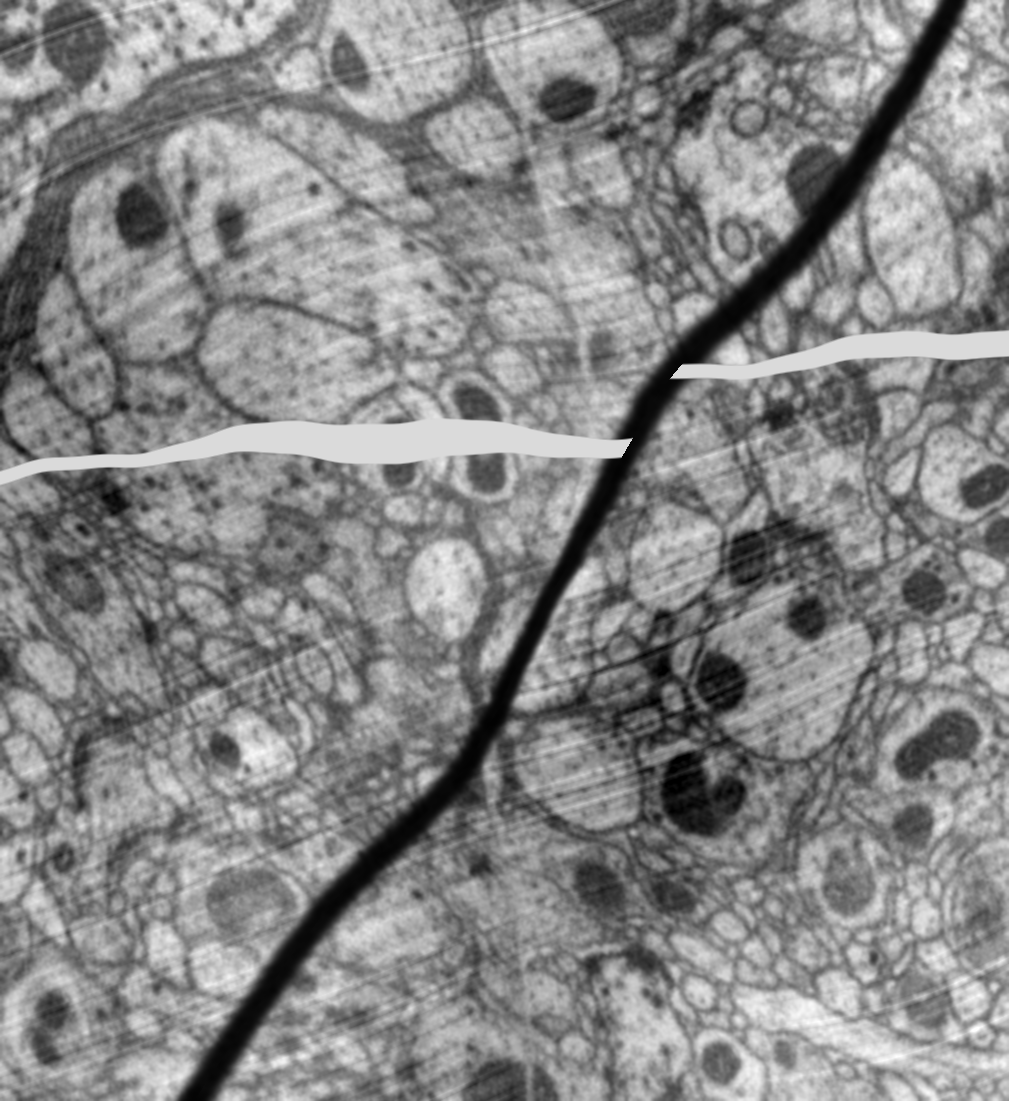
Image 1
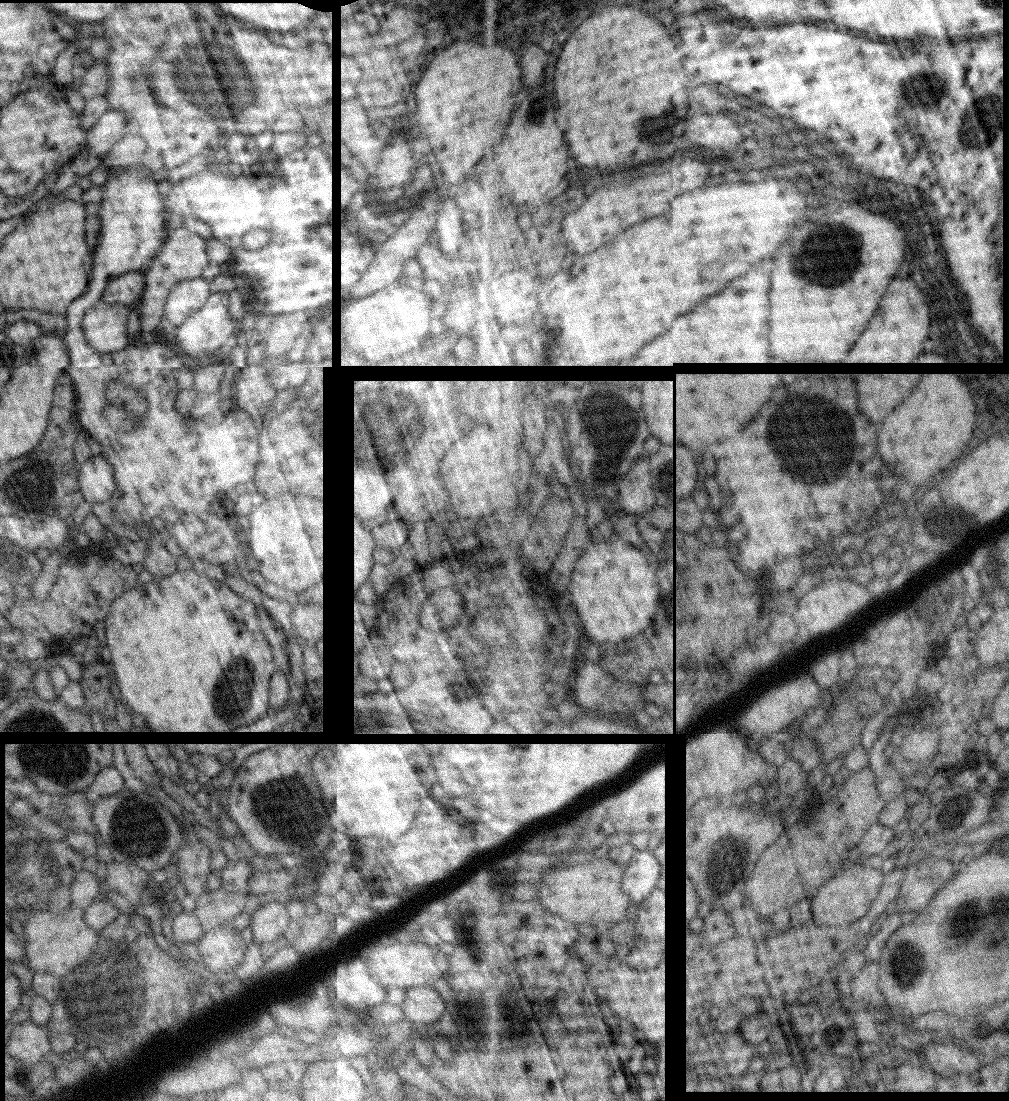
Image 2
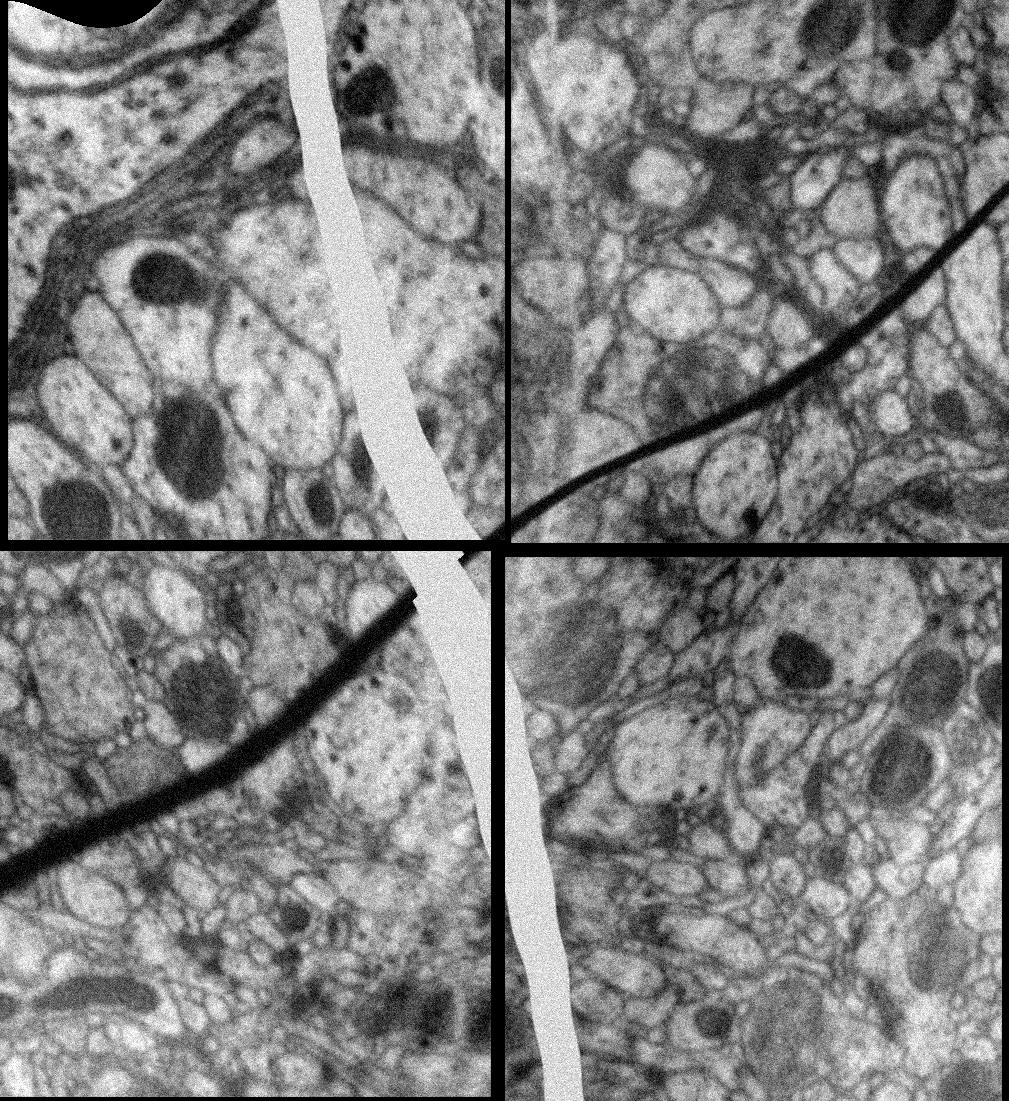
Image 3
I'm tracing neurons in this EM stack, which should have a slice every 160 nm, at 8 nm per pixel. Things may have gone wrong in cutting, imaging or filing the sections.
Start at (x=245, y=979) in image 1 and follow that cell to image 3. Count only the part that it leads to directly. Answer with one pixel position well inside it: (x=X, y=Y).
(x=92, y=899)

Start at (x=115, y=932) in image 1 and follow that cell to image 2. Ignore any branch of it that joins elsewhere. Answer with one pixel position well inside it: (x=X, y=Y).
(x=920, y=881)

